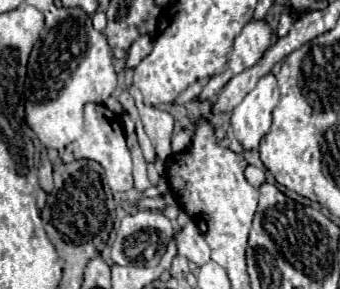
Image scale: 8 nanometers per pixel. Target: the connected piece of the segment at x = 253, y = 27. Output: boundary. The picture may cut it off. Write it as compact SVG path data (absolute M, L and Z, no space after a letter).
M263 19L249 21L243 27L243 31L235 37L235 45L229 57L227 71L231 75L237 75L243 69L253 67L269 45L271 45L271 27Z

